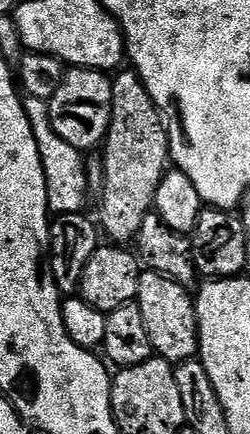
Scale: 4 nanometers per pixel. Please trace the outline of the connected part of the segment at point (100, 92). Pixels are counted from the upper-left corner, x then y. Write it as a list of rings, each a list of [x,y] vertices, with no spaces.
[[[85,66],[65,69],[62,85],[48,101],[50,124],[54,132],[68,145],[88,152],[101,145],[108,136],[112,119],[112,78],[105,71]]]

